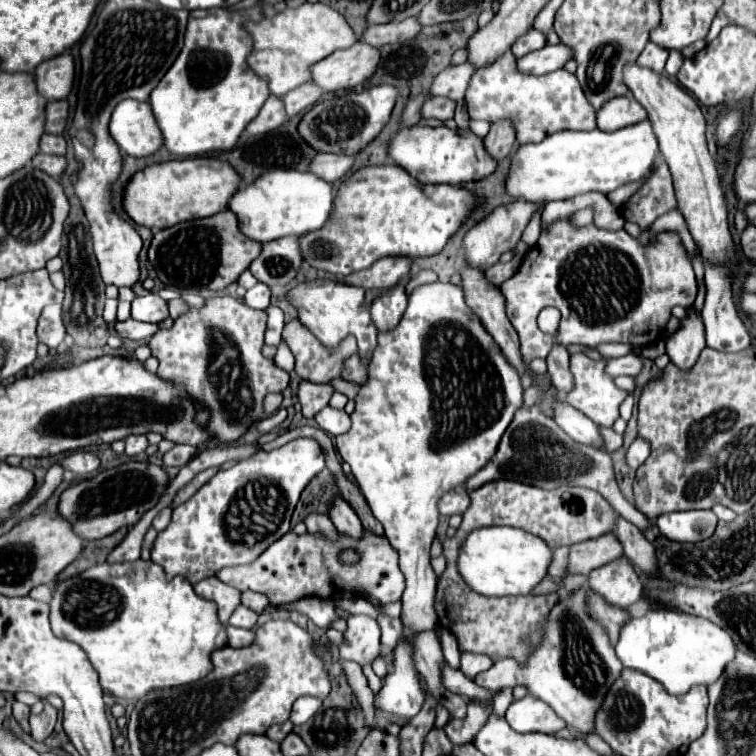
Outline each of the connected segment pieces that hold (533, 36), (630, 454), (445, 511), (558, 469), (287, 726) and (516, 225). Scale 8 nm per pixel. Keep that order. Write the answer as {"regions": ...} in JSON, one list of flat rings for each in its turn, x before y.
{"regions":[[[531,29,529,33,525,33,523,37,519,37,519,39,513,43,511,53,513,53,517,59,521,59,523,55,527,55,527,53,531,53,531,51,537,51,537,49,545,47,545,43,547,43,545,35,543,35,541,31,537,31,537,29]],[[637,437,631,447,627,449,627,463,629,467,637,469,639,465,645,463,645,459,649,457,649,441,645,441,643,437]],[[461,485,461,487,451,489,449,493,445,493,445,495,441,497,441,501,439,501,439,513,441,513,441,515,447,515,447,517,451,517,451,515,463,515,463,513,467,511,469,503,471,503,469,493,467,493,467,489]],[[521,407,515,413,515,419,507,427,493,461,489,461,483,469,479,469,477,475,473,475,467,481,467,489,473,491,495,479,515,479,515,481,523,481,541,489,553,489,561,485,587,487,587,489,601,493,613,505,613,509,617,509,617,513,623,519,631,521,635,527,643,531,651,527,649,519,643,513,639,513,621,495,615,473,613,473,611,455,605,449,597,449,597,447,573,441,551,417,541,413,539,407]],[[287,721,287,723,283,723,283,725,273,725,273,727,269,727,267,737,273,739,273,741,283,741,289,731,293,731,293,723,291,723,291,721]],[[523,199,513,201,509,205,501,205,495,207,487,217,483,217,463,239,463,249,465,249,465,259,467,263,471,263,473,267,481,267,487,269,491,265,495,265,499,261,499,257,505,251,515,251,523,229,527,227,527,223,531,221,531,217,541,209,539,203,527,203]]]}

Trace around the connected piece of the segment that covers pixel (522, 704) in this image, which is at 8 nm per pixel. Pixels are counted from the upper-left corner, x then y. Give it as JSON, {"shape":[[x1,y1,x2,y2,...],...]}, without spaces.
{"shape":[[533,695,513,701,505,713,505,721,519,733,555,733,565,727,565,723,555,715,555,711,541,699,535,699]]}

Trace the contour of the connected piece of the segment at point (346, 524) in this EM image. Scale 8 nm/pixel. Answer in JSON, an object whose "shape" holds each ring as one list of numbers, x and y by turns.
{"shape":[[335,497,329,505,329,519,337,527,339,533,347,533,351,537,361,537,363,525,357,517,357,513,351,509,351,505,343,497]]}

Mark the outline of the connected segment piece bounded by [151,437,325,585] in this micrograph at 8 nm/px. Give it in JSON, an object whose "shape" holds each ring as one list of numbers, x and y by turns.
{"shape":[[303,437,285,443,273,451,259,451,249,459,235,463,229,469,217,471,189,501,173,509,171,523,163,529,151,549,151,559,165,569,169,577,181,575,195,585,201,579,213,577,217,571,229,565,247,565,253,563,271,543,281,539,289,531,291,513,299,501,305,485,319,471,325,469,325,453,315,439]]}

